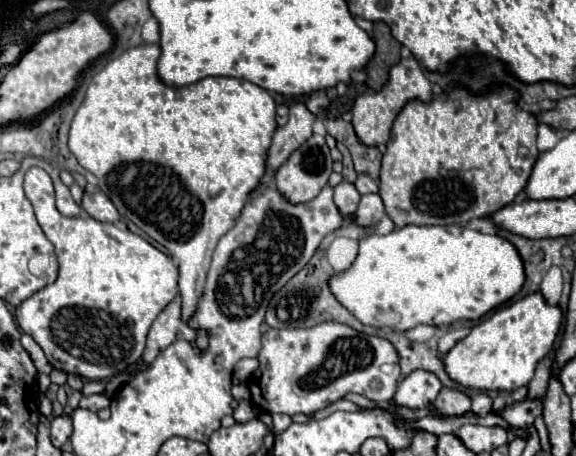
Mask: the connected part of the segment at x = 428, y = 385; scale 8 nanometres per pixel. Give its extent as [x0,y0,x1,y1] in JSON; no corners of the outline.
[393,370,441,408]

